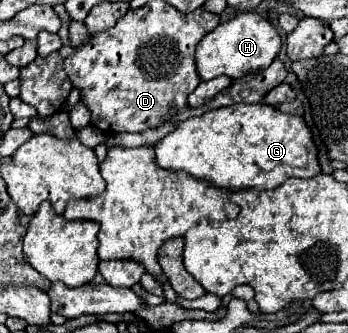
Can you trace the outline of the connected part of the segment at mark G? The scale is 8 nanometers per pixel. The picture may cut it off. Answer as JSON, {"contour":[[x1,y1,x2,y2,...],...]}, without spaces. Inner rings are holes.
{"contour":[[232,104,228,108,216,108,202,116,192,116,180,126,158,140,154,144,154,156,158,156,158,166,164,170,176,170,176,172,188,172,190,176,198,180,206,180,214,184,216,188,224,188,230,192,246,190,246,188,276,188,284,180,296,176,296,178,310,178,320,172,318,160,316,160,316,146,312,142,312,134,304,120,300,116,284,114,268,104]]}

